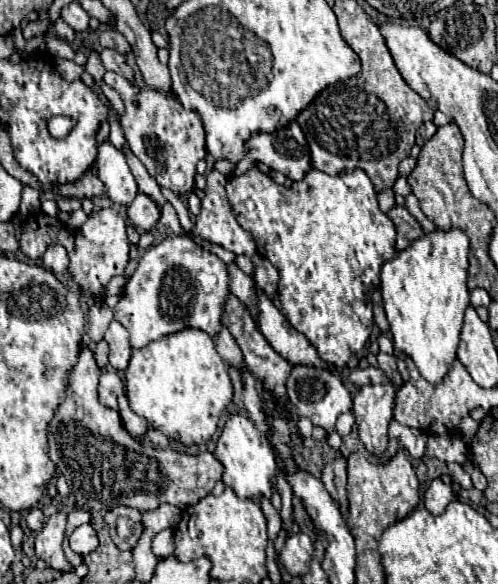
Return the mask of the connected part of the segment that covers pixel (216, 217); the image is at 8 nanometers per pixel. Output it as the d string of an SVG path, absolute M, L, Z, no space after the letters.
M217 169L209 171L205 177L207 177L207 191L205 191L205 199L201 201L201 213L195 219L195 231L199 233L201 239L205 239L209 243L217 243L217 245L221 245L221 247L225 247L237 255L253 257L255 255L255 241L253 241L251 233L245 231L237 223L237 219L231 213L231 207L227 203L227 195L225 195L227 177L223 173L219 173Z

